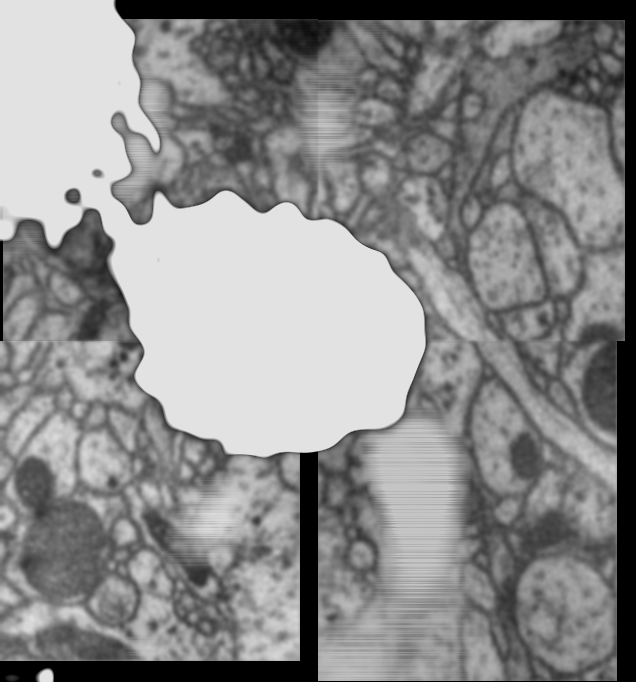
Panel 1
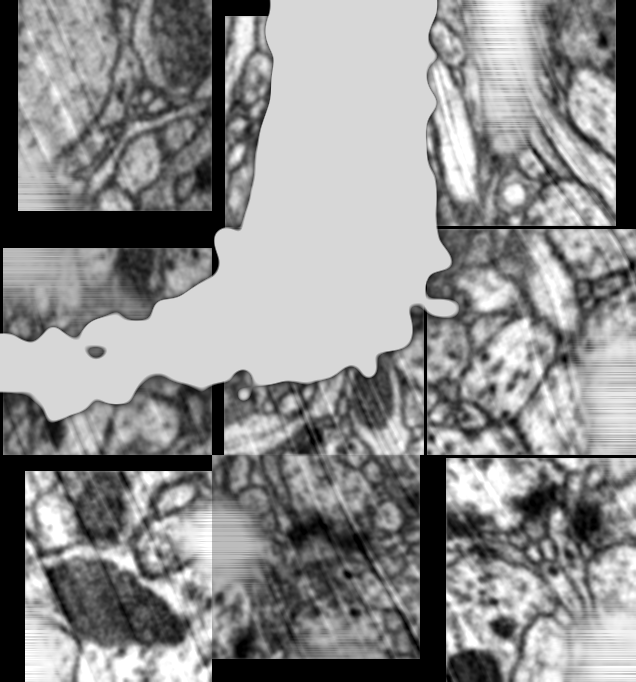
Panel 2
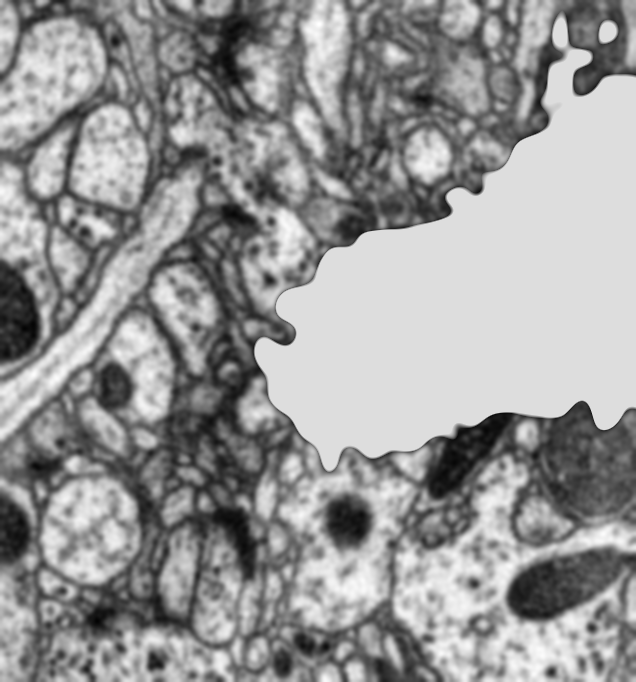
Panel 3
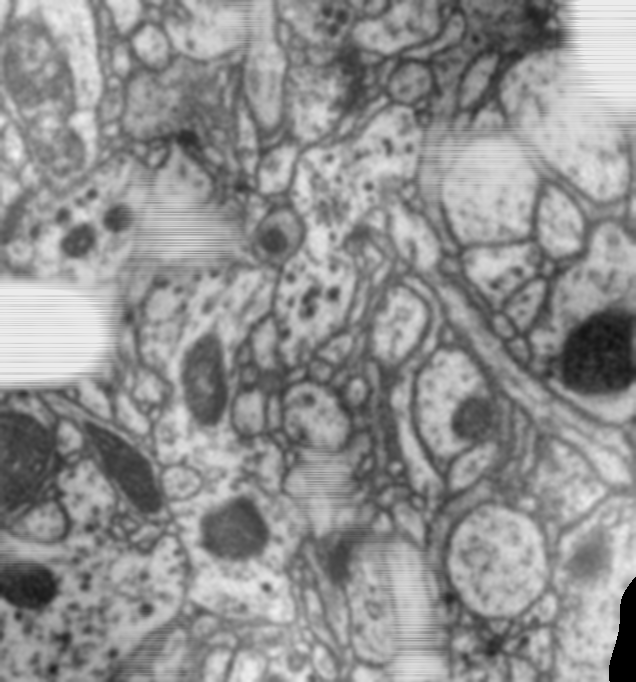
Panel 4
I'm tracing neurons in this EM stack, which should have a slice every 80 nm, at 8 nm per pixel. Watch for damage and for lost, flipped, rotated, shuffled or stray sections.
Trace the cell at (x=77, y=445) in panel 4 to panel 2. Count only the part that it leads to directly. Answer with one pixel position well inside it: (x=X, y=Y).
(x=173, y=498)

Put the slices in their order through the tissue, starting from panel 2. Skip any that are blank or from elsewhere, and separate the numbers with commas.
2, 1, 3, 4

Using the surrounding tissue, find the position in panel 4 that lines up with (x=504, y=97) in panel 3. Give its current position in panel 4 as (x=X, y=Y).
(x=104, y=123)

